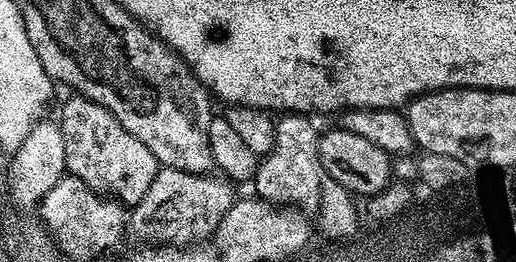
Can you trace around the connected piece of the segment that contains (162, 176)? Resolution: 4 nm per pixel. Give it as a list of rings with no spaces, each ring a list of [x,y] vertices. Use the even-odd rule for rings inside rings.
[[[160,167],[150,189],[131,208],[130,215],[136,219],[156,219],[152,231],[156,235],[173,235],[180,245],[191,244],[195,235],[215,232],[216,226],[226,217],[234,202],[233,184],[216,173],[195,175],[173,167]]]

